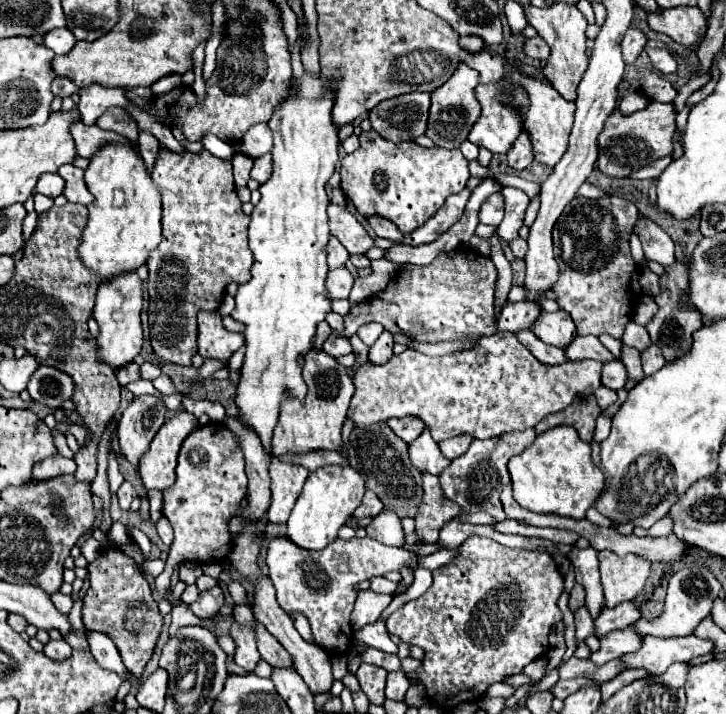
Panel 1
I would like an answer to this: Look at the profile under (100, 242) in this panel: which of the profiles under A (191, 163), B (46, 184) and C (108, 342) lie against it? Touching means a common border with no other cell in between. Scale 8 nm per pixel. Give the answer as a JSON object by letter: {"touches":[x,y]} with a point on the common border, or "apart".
{"A":{"touches":[161,214]},"B":"apart","C":{"touches":[116,277]}}

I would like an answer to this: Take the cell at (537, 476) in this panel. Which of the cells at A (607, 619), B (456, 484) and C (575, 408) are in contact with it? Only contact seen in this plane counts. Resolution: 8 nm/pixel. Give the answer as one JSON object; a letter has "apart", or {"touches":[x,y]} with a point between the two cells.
{"A":"apart","B":{"touches":[517,454]},"C":{"touches":[568,426]}}

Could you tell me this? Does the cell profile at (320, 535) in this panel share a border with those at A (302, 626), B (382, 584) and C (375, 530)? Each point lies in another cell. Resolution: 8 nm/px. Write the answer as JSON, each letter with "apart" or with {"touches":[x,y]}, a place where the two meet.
{"A":"apart","B":"apart","C":"apart"}

